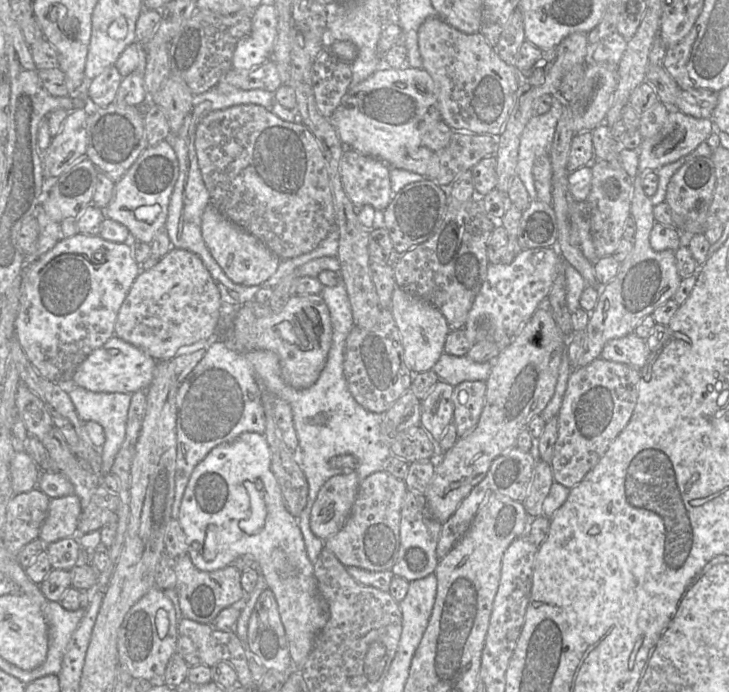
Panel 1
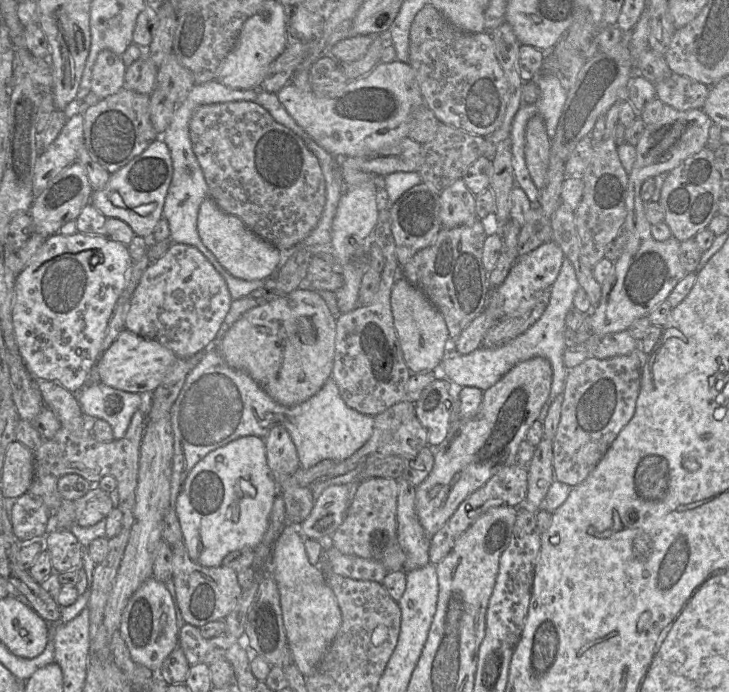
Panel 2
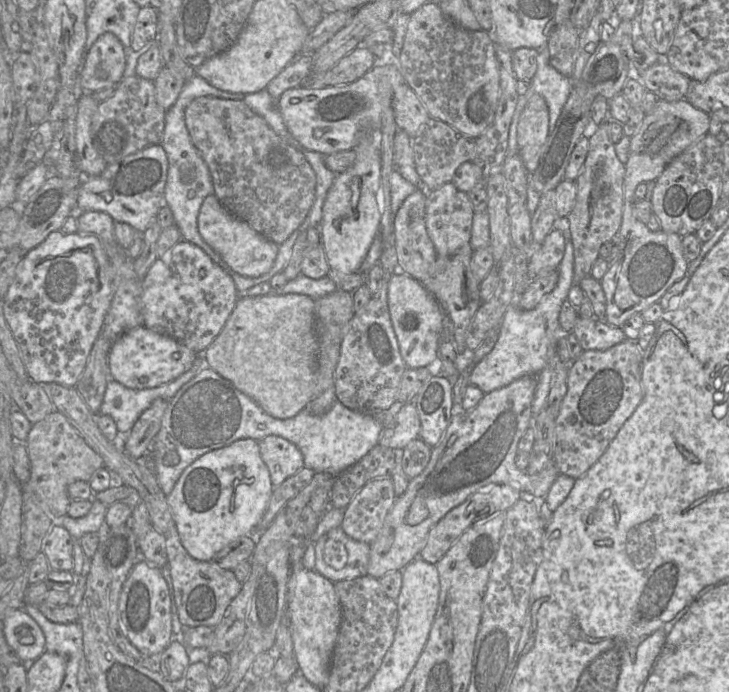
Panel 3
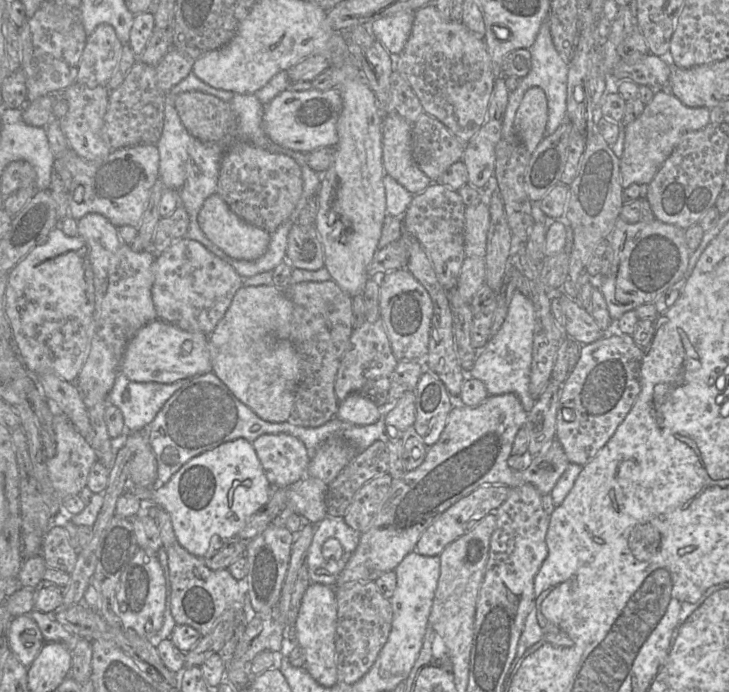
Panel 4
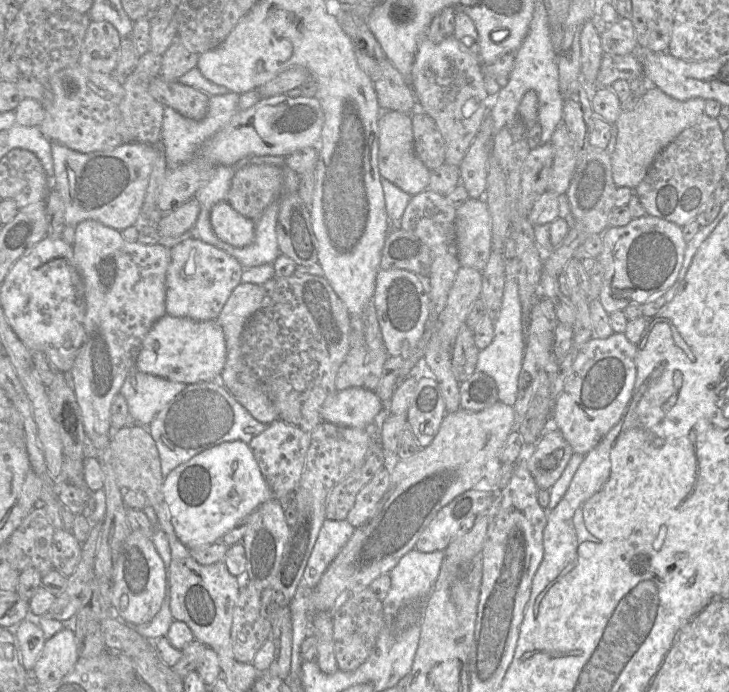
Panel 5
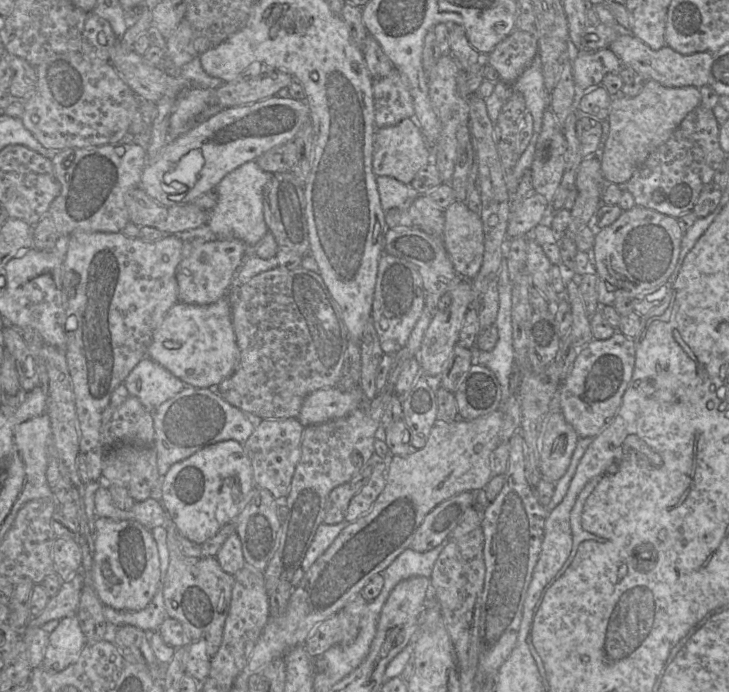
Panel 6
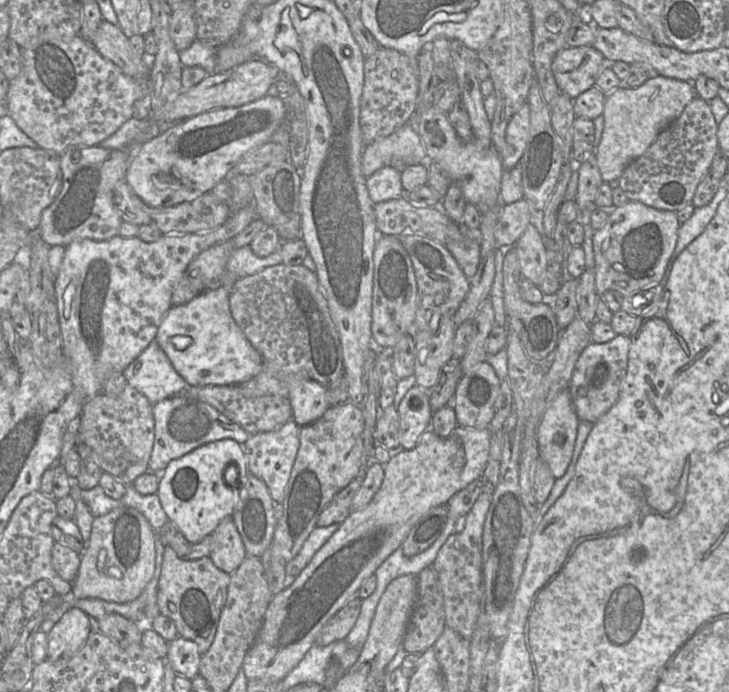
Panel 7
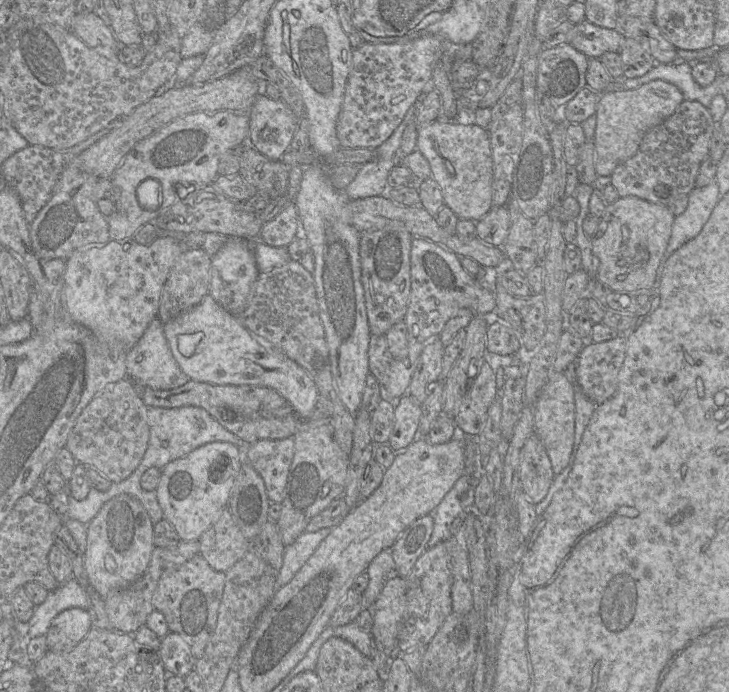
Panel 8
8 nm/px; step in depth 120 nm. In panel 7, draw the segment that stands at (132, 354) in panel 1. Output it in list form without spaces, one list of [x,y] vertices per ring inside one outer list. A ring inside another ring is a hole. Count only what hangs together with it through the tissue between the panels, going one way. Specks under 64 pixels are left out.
[[[216,285],[184,305],[171,306],[158,327],[155,341],[165,352],[176,372],[185,380],[187,387],[208,385],[237,385],[247,382],[262,369],[262,357],[252,346],[230,312],[230,291]]]

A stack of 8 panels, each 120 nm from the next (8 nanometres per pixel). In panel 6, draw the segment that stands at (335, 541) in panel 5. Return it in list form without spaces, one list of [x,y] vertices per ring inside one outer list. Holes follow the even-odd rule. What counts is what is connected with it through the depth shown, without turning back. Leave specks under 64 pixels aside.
[[[346,521],[332,525],[322,522],[318,526],[314,539],[306,552],[301,566],[295,571],[290,580],[290,584],[293,587],[296,587],[300,583],[305,572],[309,570],[312,564],[329,548],[347,524]]]

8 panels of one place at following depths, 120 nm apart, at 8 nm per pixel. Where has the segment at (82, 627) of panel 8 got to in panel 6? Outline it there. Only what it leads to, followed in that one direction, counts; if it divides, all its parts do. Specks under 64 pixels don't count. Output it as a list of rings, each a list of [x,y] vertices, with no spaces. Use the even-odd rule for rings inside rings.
[[[77,615],[64,617],[48,636],[48,644],[40,666],[49,671],[61,672],[78,660],[85,645],[86,639]]]

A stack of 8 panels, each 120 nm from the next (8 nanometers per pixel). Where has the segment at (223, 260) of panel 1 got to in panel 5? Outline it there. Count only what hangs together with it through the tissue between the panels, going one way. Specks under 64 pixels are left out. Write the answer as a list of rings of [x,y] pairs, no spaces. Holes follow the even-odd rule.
[[[218,202],[212,207],[210,222],[216,236],[227,244],[240,248],[254,241],[254,221],[234,210],[228,202]]]

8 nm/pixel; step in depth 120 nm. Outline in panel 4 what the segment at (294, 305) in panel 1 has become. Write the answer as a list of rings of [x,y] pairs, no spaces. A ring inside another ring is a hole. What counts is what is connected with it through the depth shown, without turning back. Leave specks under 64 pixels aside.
[[[272,284],[241,286],[208,338],[212,372],[236,398],[267,422],[288,422],[294,405],[294,389],[299,377],[299,359],[289,340],[292,316],[293,304],[284,289]]]

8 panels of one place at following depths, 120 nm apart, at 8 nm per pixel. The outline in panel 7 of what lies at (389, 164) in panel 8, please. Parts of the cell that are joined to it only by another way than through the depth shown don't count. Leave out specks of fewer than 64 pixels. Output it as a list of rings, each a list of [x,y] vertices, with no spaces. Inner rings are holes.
[[[386,166],[366,177],[366,186],[373,203],[379,203],[404,196],[401,172]]]

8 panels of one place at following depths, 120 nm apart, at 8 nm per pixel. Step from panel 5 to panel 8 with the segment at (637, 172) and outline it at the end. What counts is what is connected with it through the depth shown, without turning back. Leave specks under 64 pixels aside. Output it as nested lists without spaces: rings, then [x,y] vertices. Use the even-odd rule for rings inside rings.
[[[653,80],[632,90],[602,93],[597,104],[594,137],[597,175],[611,176],[619,164],[637,152],[646,132],[669,118],[683,101],[681,91],[664,80]]]

